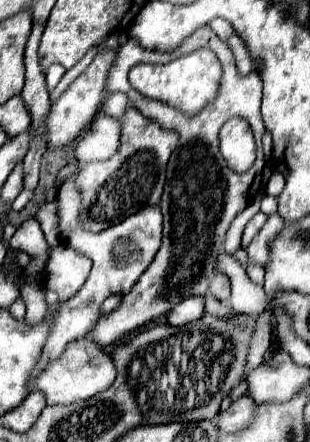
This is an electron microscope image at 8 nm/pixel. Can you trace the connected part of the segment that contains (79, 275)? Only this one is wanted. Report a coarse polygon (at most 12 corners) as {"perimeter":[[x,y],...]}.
{"perimeter":[[60,244],[50,249],[44,286],[69,300],[91,260]]}

